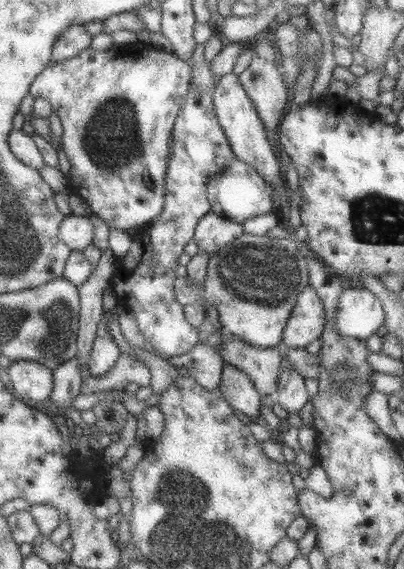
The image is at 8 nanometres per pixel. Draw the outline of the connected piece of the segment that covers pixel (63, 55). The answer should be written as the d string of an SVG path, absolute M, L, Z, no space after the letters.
M79 23L70 26L56 42L54 50L54 60L65 62L79 56L84 50L91 48L93 35L86 23Z

